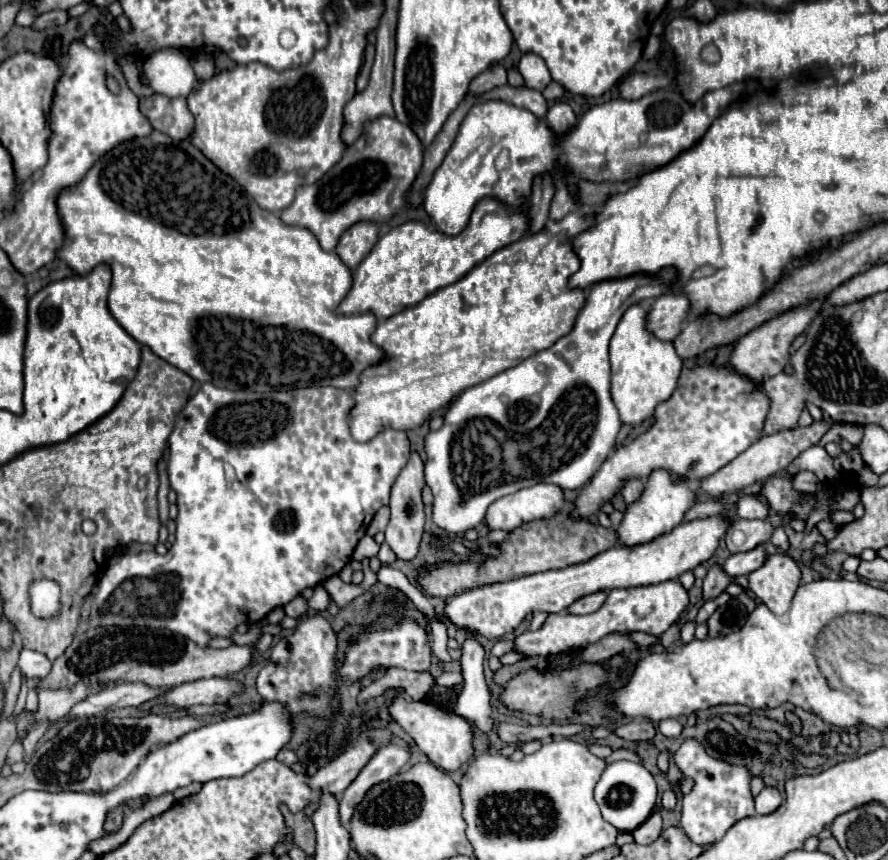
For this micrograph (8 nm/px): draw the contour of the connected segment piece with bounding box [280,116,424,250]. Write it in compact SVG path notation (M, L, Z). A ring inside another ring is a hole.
M390 116L370 120L362 126L358 140L348 146L344 158L326 172L324 180L296 190L296 200L286 208L292 212L284 210L280 220L288 226L302 226L310 230L324 250L334 250L342 232L352 224L360 220L384 222L406 204L404 198L422 168L422 154L420 140L410 126Z

